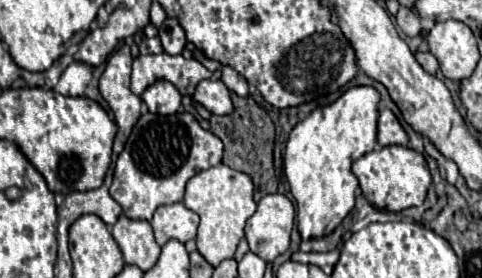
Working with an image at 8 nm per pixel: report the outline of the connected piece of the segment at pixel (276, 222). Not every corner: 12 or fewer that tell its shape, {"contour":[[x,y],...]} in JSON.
{"contour":[[266,194],[246,222],[250,250],[272,262],[290,248],[294,206]]}

